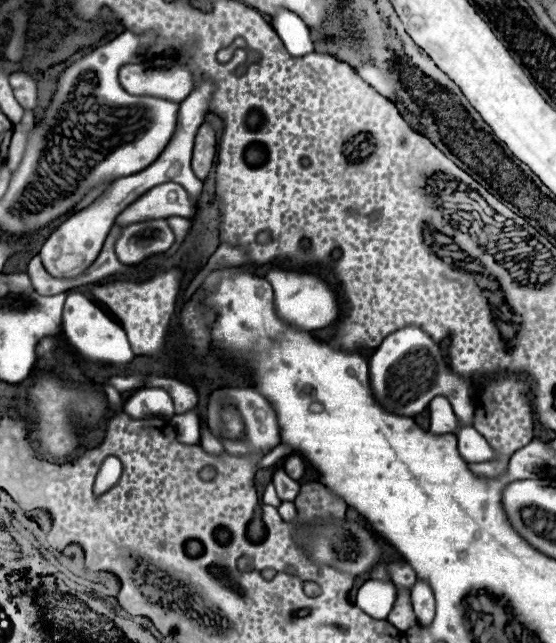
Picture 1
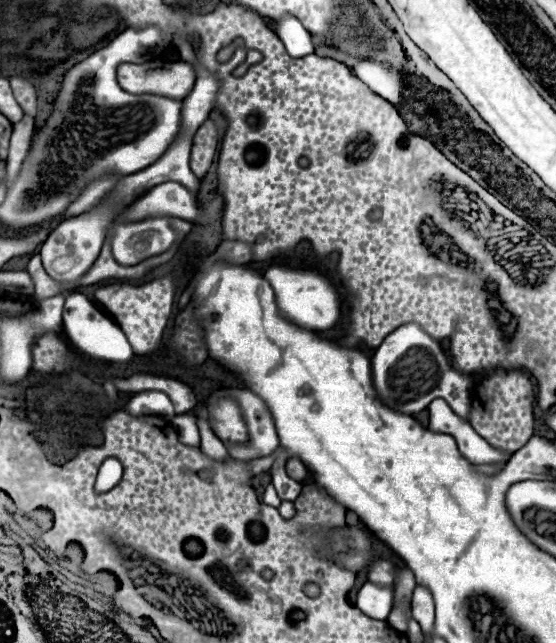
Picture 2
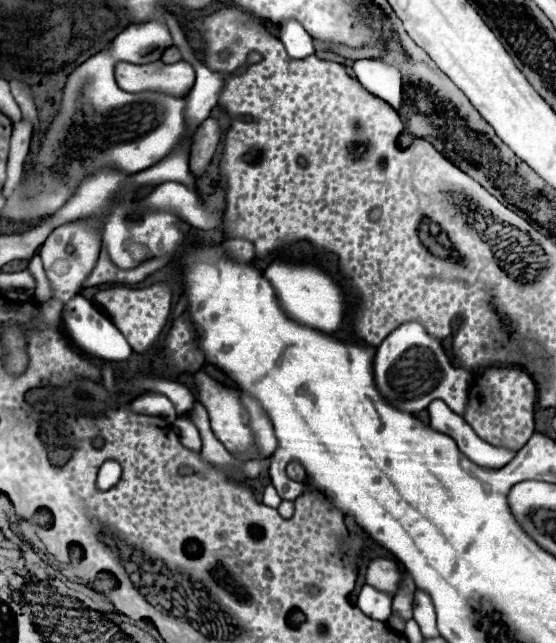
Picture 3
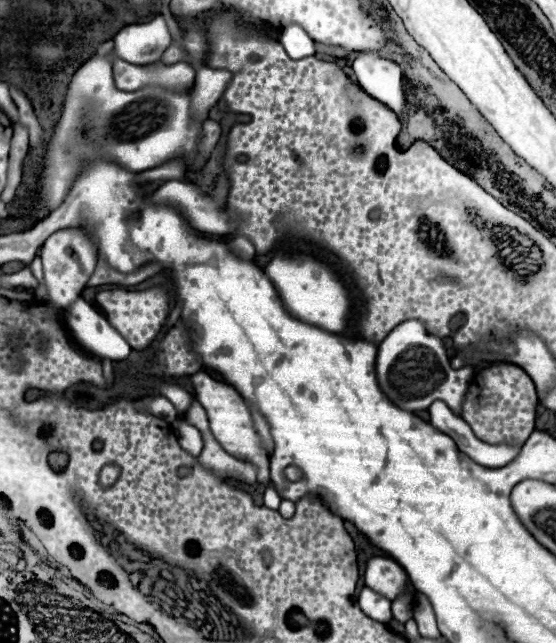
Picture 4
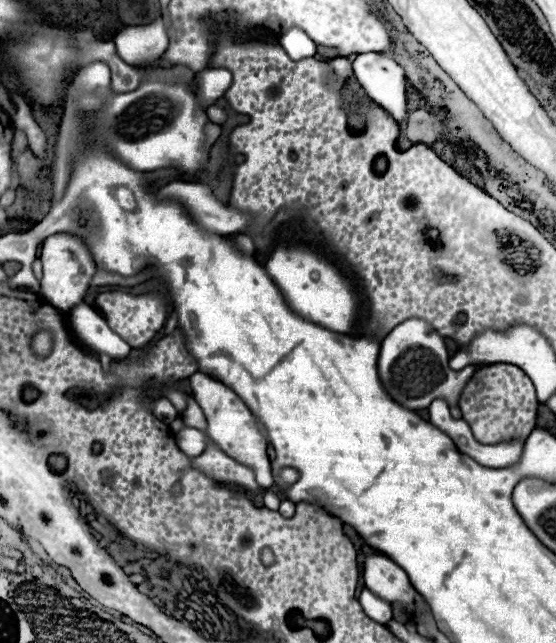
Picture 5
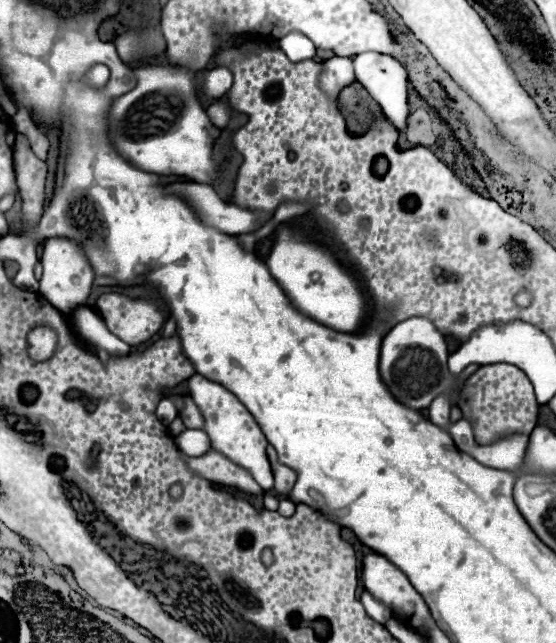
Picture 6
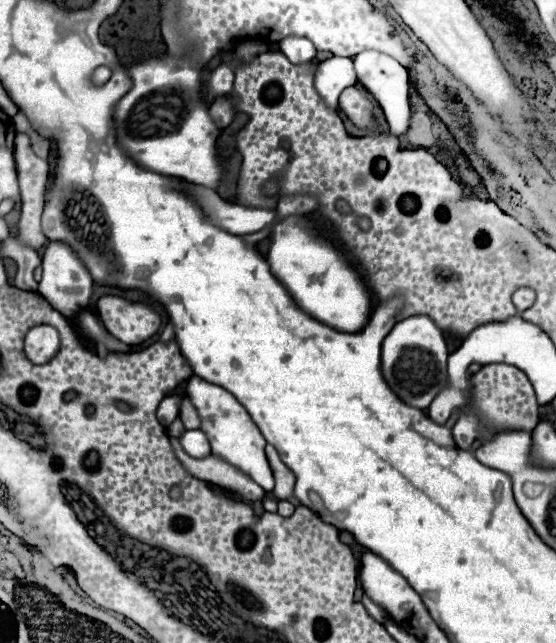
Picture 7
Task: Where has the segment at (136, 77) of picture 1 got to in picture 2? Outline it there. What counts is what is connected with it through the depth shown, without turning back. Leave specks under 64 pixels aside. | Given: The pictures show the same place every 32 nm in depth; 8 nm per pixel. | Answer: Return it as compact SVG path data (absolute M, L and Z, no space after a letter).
M150 62L150 64L120 64L116 70L118 84L130 94L160 94L184 100L192 90L196 72L188 62Z

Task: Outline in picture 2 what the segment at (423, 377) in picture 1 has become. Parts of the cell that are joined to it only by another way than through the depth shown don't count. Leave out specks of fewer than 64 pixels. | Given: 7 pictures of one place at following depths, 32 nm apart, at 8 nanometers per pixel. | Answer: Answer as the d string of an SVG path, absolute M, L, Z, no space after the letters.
M404 324L384 338L372 356L372 378L380 400L396 412L416 414L434 398L444 398L450 408L466 420L470 410L470 388L474 378L450 366L438 340L428 336L418 324Z

